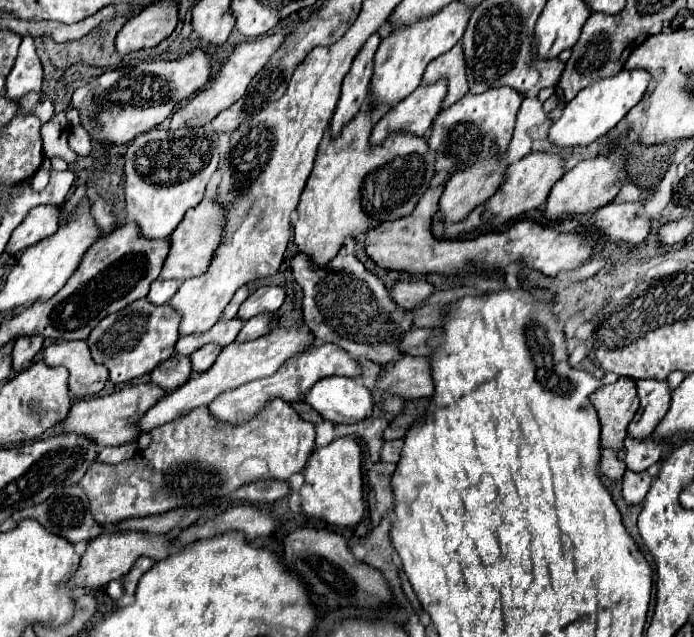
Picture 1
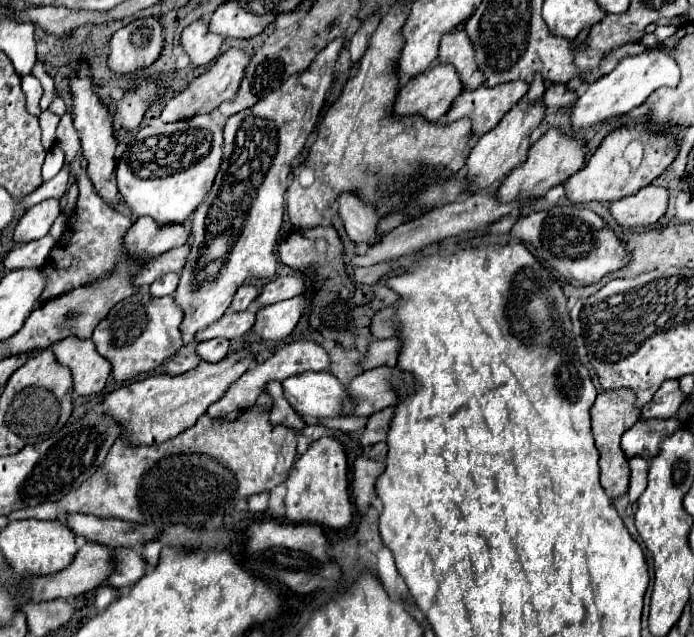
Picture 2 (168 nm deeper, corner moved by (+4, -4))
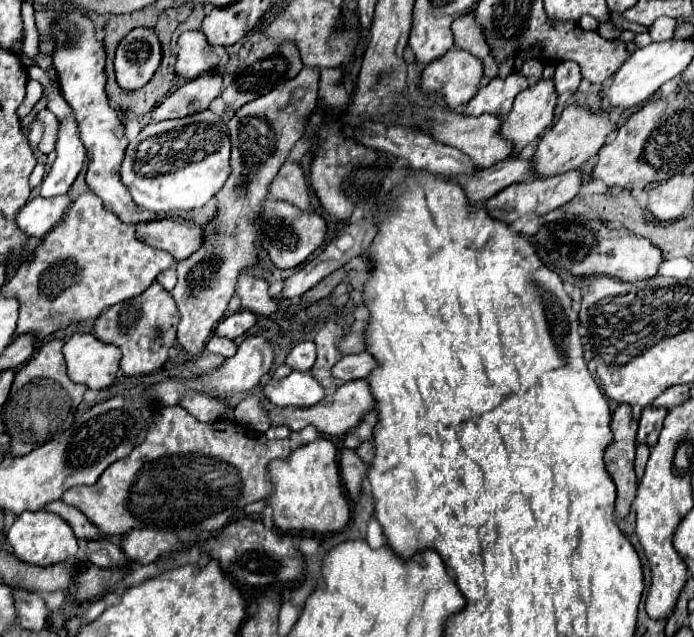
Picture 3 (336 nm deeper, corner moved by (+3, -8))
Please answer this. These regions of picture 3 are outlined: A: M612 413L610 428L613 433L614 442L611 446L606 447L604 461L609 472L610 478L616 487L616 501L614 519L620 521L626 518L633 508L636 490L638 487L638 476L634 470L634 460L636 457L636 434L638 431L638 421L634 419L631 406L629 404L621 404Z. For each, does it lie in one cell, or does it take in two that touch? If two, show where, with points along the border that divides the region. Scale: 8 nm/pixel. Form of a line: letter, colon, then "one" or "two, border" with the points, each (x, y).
A: one

